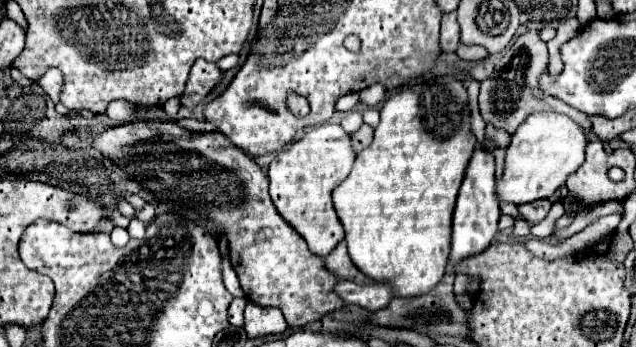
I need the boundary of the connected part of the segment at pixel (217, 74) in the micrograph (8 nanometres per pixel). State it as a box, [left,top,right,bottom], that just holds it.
[180,59,222,109]

